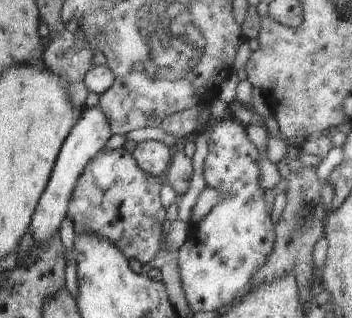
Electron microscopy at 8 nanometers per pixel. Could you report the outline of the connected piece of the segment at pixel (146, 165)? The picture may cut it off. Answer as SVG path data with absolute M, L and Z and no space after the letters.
M149 140L138 143L132 156L146 174L163 178L168 172L173 150L161 141Z

